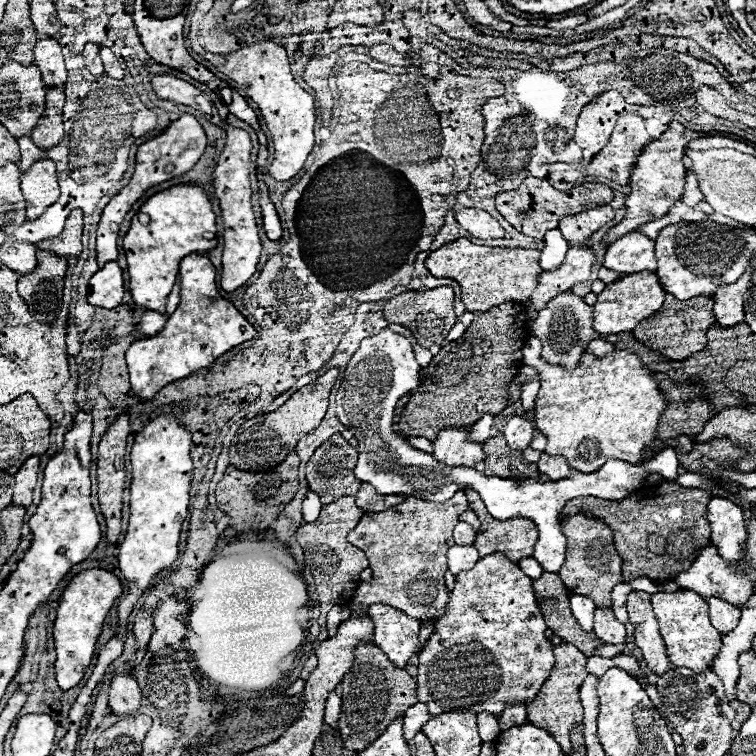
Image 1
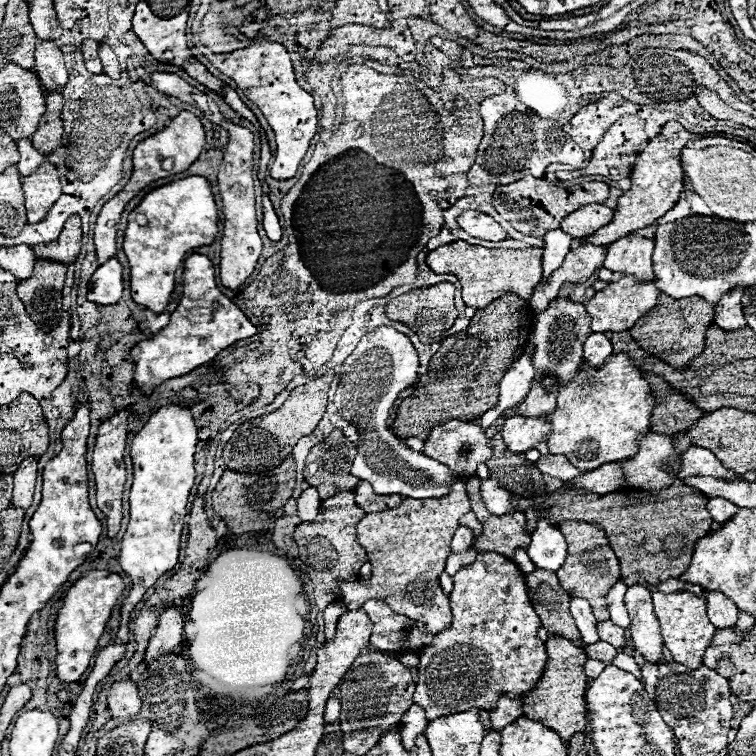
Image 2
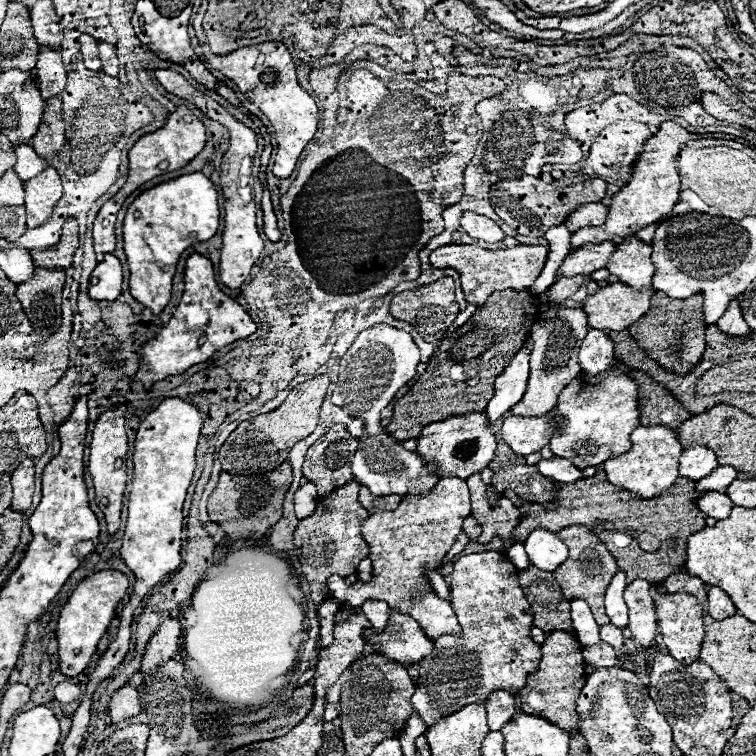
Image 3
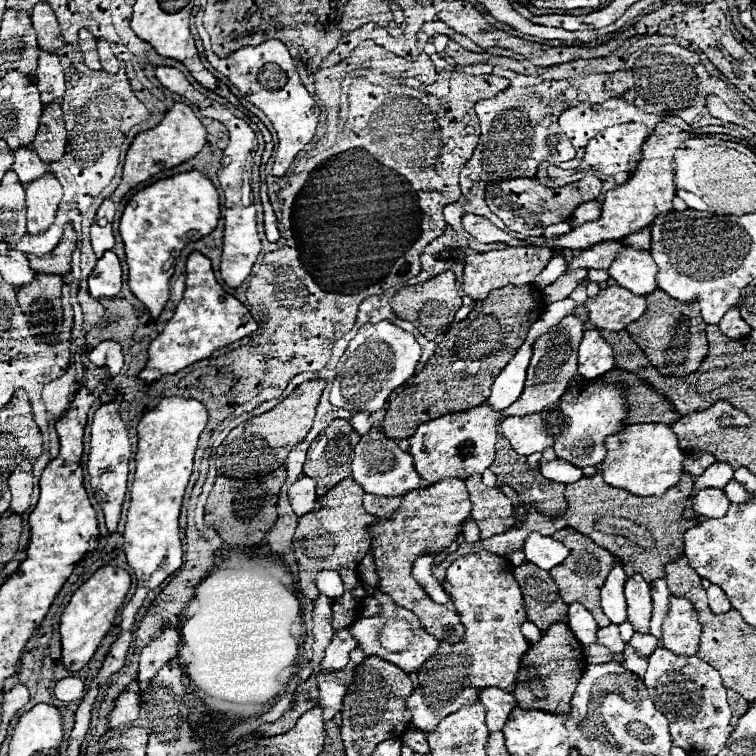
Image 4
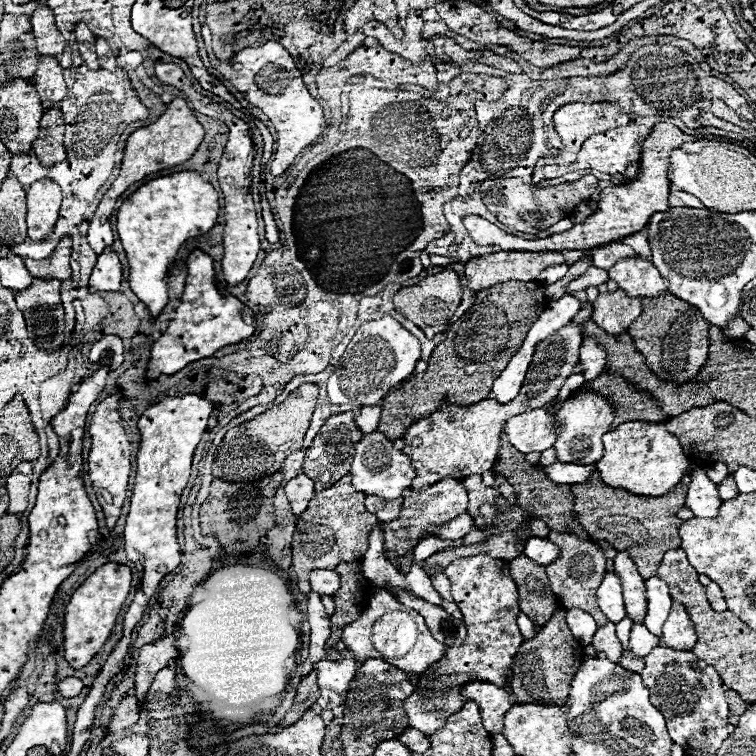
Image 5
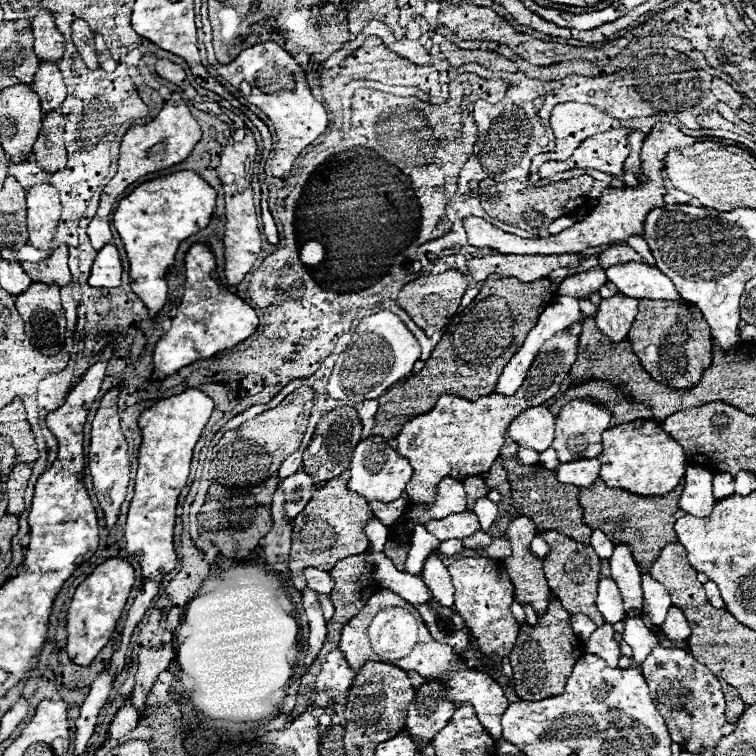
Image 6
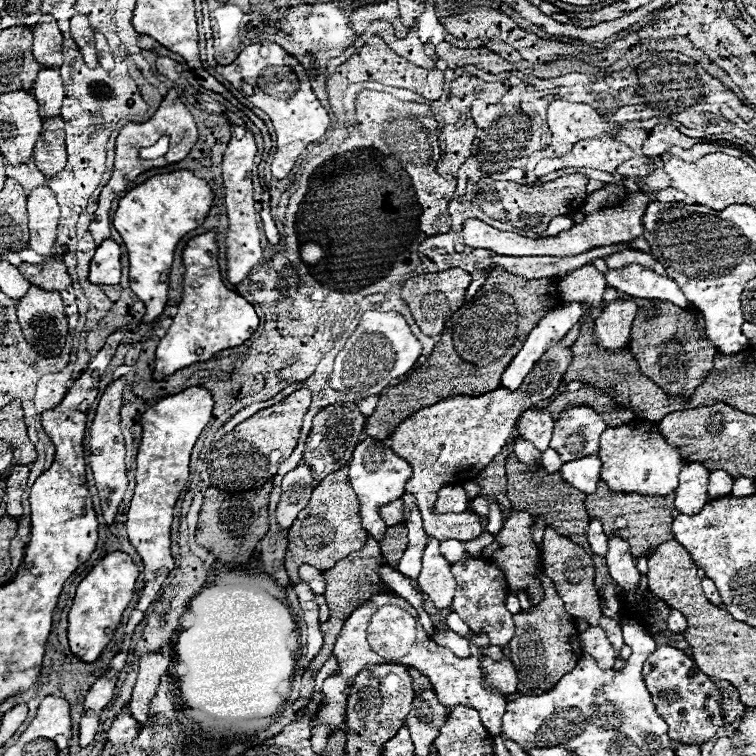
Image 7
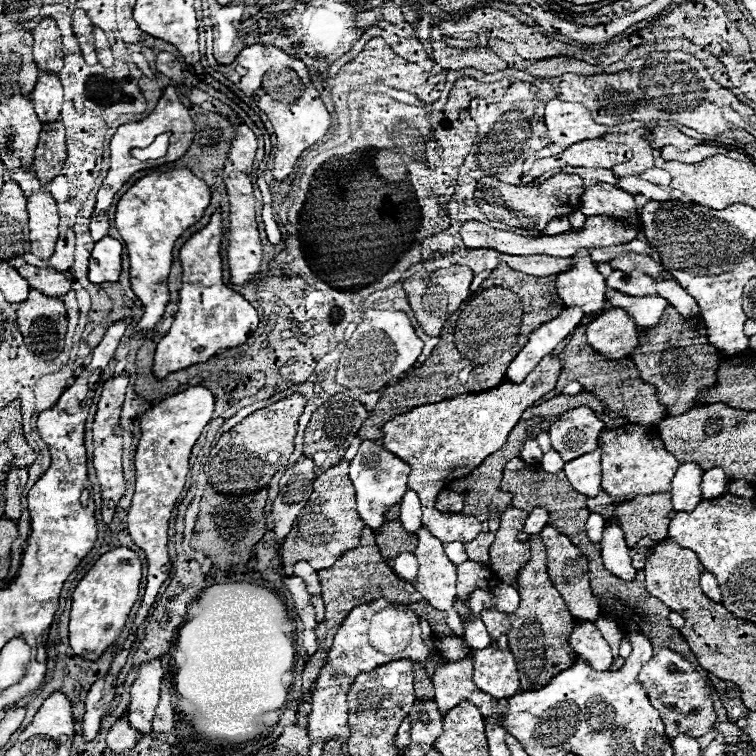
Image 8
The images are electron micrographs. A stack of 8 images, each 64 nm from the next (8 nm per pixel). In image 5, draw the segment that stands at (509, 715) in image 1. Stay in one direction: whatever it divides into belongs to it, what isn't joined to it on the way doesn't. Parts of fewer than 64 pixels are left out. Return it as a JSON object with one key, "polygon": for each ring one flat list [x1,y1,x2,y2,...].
{"polygon":[[470,680,466,682,460,692,478,704,482,724,490,734,500,734,502,732,502,720,508,708,514,704,508,696,508,692,496,684,484,682,484,680]]}

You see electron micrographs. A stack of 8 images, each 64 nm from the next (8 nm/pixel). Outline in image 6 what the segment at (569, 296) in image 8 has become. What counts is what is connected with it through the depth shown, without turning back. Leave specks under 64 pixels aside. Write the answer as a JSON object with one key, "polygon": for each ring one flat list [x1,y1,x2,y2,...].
{"polygon":[[592,268,578,272,574,276,568,276,560,282,558,292,562,296,574,296,574,298,590,298,590,294,600,292,600,288,606,284,606,272,604,268]]}

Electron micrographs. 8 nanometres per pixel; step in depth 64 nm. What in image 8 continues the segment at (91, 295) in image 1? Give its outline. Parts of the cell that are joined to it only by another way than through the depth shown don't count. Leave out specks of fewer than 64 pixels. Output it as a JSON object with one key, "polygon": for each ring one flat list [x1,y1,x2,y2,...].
{"polygon":[[104,236,102,240,98,240,90,254,90,266,88,266,90,282,94,284,118,282,120,258,122,258,122,244,116,238]]}

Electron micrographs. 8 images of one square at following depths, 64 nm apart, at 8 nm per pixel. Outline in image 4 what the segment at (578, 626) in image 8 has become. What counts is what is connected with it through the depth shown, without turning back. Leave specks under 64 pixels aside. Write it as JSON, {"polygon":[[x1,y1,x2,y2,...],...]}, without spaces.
{"polygon":[[616,624,600,628,596,642,602,644,602,646,606,646,612,652,612,656,620,656,624,652,624,646,626,646,626,642,620,638,620,632,618,632]]}

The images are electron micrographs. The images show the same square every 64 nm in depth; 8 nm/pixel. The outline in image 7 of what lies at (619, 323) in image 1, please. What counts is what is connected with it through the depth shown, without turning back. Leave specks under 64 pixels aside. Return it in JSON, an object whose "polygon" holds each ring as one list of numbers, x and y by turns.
{"polygon":[[618,300,604,306,600,318,594,320,594,340,600,348,628,348,630,328,636,316,634,300]]}

